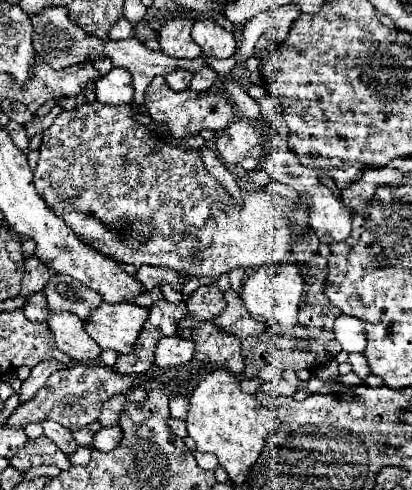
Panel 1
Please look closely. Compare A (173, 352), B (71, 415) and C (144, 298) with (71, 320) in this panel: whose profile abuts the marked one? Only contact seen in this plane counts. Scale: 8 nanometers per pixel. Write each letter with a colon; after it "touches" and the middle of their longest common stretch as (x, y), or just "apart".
A: apart
B: touches (87, 363)
C: apart

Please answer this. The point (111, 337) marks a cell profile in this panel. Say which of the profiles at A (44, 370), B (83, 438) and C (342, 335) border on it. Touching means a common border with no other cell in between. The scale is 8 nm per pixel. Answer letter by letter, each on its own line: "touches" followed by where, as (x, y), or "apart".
A: apart
B: apart
C: apart

